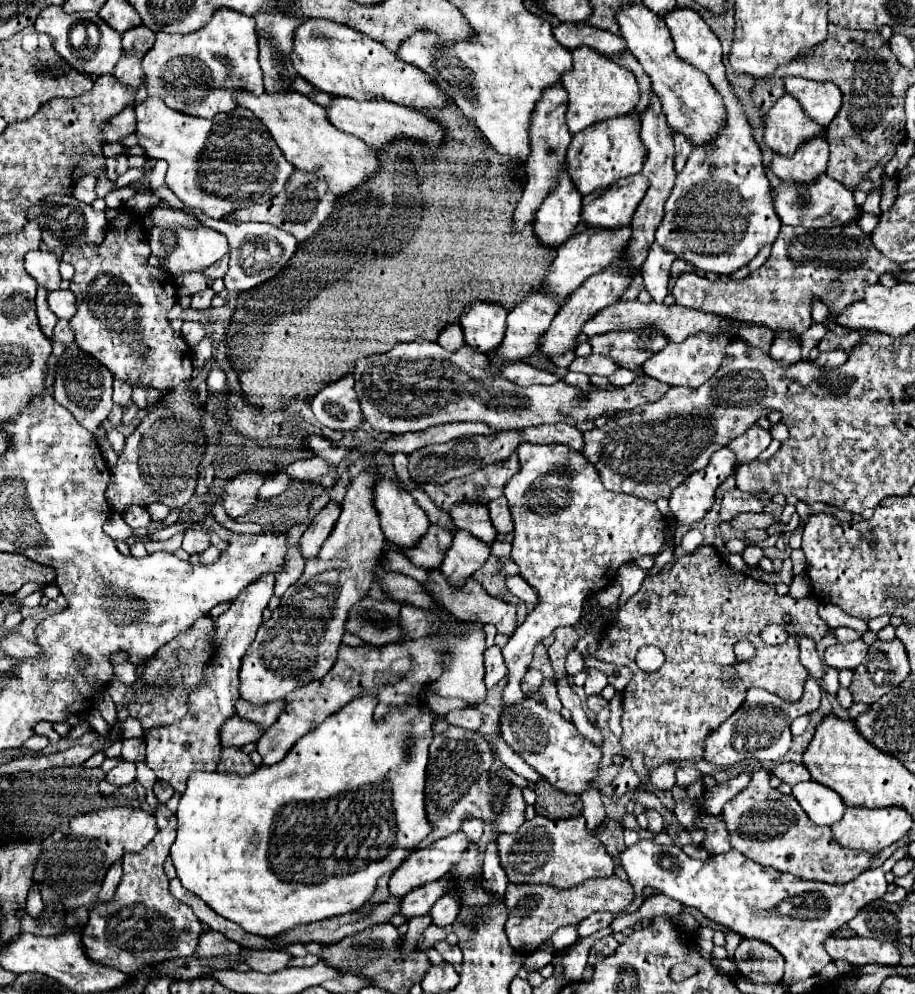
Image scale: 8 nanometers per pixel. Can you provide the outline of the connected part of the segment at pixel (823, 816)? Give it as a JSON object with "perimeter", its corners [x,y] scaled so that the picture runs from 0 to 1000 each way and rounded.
{"perimeter":[[[891,786],[871,788],[867,792],[867,802],[893,830],[910,830],[923,816],[921,804],[910,794]]]}

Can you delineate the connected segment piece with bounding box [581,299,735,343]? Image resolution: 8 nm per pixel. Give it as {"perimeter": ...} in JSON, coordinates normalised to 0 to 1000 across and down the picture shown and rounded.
{"perimeter":[[[674,303],[672,307],[666,307],[661,311],[657,311],[652,317],[648,317],[635,331],[635,337],[648,339],[648,337],[657,337],[657,335],[666,335],[666,333],[692,333],[692,331],[705,331],[705,329],[714,329],[725,333],[731,343],[736,345],[744,345],[746,341],[751,341],[753,337],[760,337],[764,333],[775,333],[775,335],[797,335],[799,339],[803,339],[803,335],[797,331],[795,321],[786,319],[786,317],[775,317],[768,313],[760,313],[753,309],[744,309],[744,307],[725,307],[725,305],[701,305],[701,303]]]}

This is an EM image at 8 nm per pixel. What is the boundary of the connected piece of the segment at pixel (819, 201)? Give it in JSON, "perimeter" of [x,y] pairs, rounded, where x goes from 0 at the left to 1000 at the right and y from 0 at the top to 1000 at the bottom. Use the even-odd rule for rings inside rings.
{"perimeter":[[[904,174],[895,176],[889,184],[860,184],[854,182],[849,188],[843,188],[843,200],[845,210],[856,226],[875,226],[882,230],[895,230],[895,228],[913,228],[934,222],[939,216],[939,208],[932,202],[932,194],[915,184]]]}

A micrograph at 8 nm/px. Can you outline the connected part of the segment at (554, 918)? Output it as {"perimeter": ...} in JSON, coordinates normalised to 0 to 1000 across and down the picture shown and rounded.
{"perimeter":[[[674,880],[642,884],[639,888],[624,894],[609,894],[602,890],[576,890],[576,888],[556,888],[552,896],[552,912],[556,916],[556,925],[552,929],[552,939],[558,953],[567,959],[585,957],[602,941],[615,931],[633,931],[650,916],[683,916],[692,908],[692,892],[690,888],[679,886]]]}

